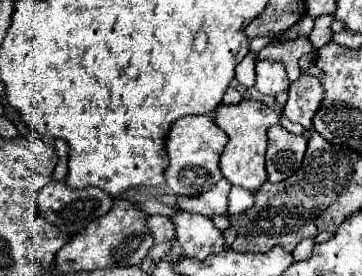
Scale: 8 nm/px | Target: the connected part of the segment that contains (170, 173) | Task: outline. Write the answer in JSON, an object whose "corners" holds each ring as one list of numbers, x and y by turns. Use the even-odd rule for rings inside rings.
{"corners":[[211,116,179,118,165,138,169,166,165,168,167,186,179,196,199,196,211,190,223,176,219,172,219,156,227,144,227,134,217,128]]}

